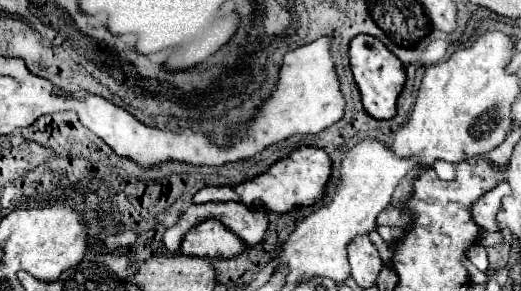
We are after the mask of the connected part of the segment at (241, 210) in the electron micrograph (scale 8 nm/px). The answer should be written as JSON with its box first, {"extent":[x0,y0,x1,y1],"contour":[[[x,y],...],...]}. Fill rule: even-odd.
{"extent":[162,201,268,251],"contour":[[[228,201],[228,203],[202,203],[202,205],[192,203],[182,213],[178,223],[164,231],[164,239],[162,239],[164,245],[170,251],[178,251],[182,235],[190,227],[194,227],[194,225],[206,221],[206,219],[216,219],[226,229],[230,227],[230,231],[236,237],[240,237],[246,245],[260,243],[262,237],[264,237],[266,227],[268,227],[266,211],[252,211],[242,203],[234,203],[234,201]]]}

